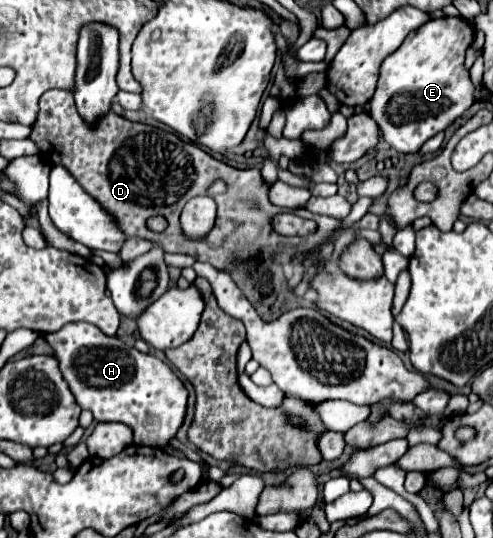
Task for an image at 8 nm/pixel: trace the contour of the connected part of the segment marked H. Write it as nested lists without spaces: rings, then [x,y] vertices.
[[[69,323],[47,335],[55,349],[61,373],[69,383],[81,409],[93,411],[95,421],[115,421],[131,427],[133,443],[165,449],[177,435],[187,413],[187,397],[183,381],[153,355],[127,347],[119,337],[109,337],[89,323]]]

